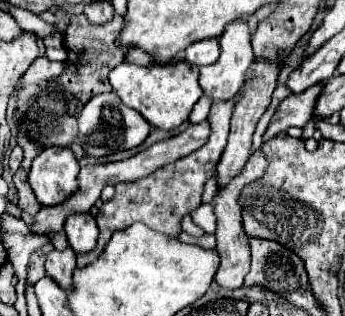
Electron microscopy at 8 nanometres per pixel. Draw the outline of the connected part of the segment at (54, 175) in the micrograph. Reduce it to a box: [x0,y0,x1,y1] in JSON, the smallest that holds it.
[29,146,79,206]

